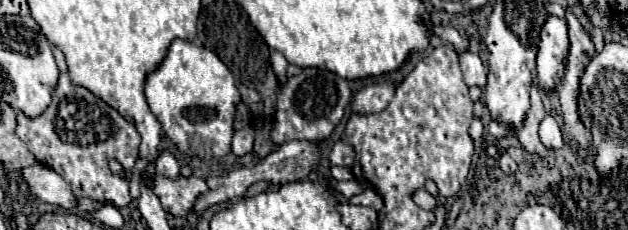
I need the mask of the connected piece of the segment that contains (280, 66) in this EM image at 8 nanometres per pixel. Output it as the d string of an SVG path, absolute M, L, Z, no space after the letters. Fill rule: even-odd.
M271 52L271 66L273 66L279 82L285 82L285 70L287 70L289 62L285 60L285 56L281 52Z

